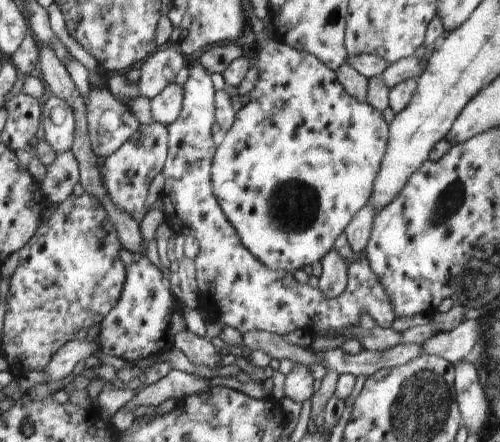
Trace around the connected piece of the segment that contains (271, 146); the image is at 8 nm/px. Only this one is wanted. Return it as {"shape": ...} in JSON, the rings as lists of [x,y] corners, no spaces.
{"shape":[[[269,39],[260,50],[256,65],[258,77],[255,86],[250,90],[249,102],[236,112],[231,128],[220,135],[216,145],[211,167],[212,191],[227,220],[237,231],[241,244],[251,251],[251,254],[271,270],[287,271],[303,269],[313,262],[319,262],[331,249],[339,234],[348,225],[347,220],[362,207],[368,204],[373,183],[383,158],[388,141],[388,123],[382,112],[372,108],[369,103],[362,103],[351,98],[345,92],[337,78],[336,72],[327,68],[316,56],[305,51],[295,50],[283,41]]]}

